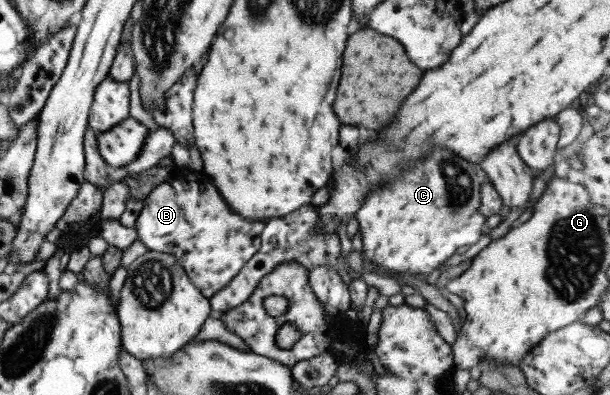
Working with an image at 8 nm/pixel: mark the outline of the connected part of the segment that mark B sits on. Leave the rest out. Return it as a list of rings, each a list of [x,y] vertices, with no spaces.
[[[195,172],[177,178],[167,177],[167,180],[154,186],[142,201],[142,208],[132,226],[136,232],[136,240],[148,251],[163,252],[176,258],[177,265],[185,271],[187,279],[207,299],[219,290],[223,290],[231,282],[231,278],[234,278],[243,268],[245,262],[257,252],[263,227],[262,222],[246,221],[241,215],[233,212],[211,181],[195,176]]]

